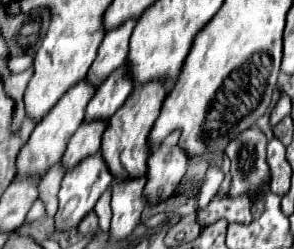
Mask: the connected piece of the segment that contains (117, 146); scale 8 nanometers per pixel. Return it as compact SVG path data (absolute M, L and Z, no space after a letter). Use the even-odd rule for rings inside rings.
M145 83L145 87L133 87L125 105L115 115L109 117L107 129L103 133L101 155L107 161L115 181L127 181L127 179L139 177L141 173L145 175L147 157L151 151L149 133L153 129L153 123L157 121L161 105L163 105L167 93L171 91L171 87L173 87L173 83Z

